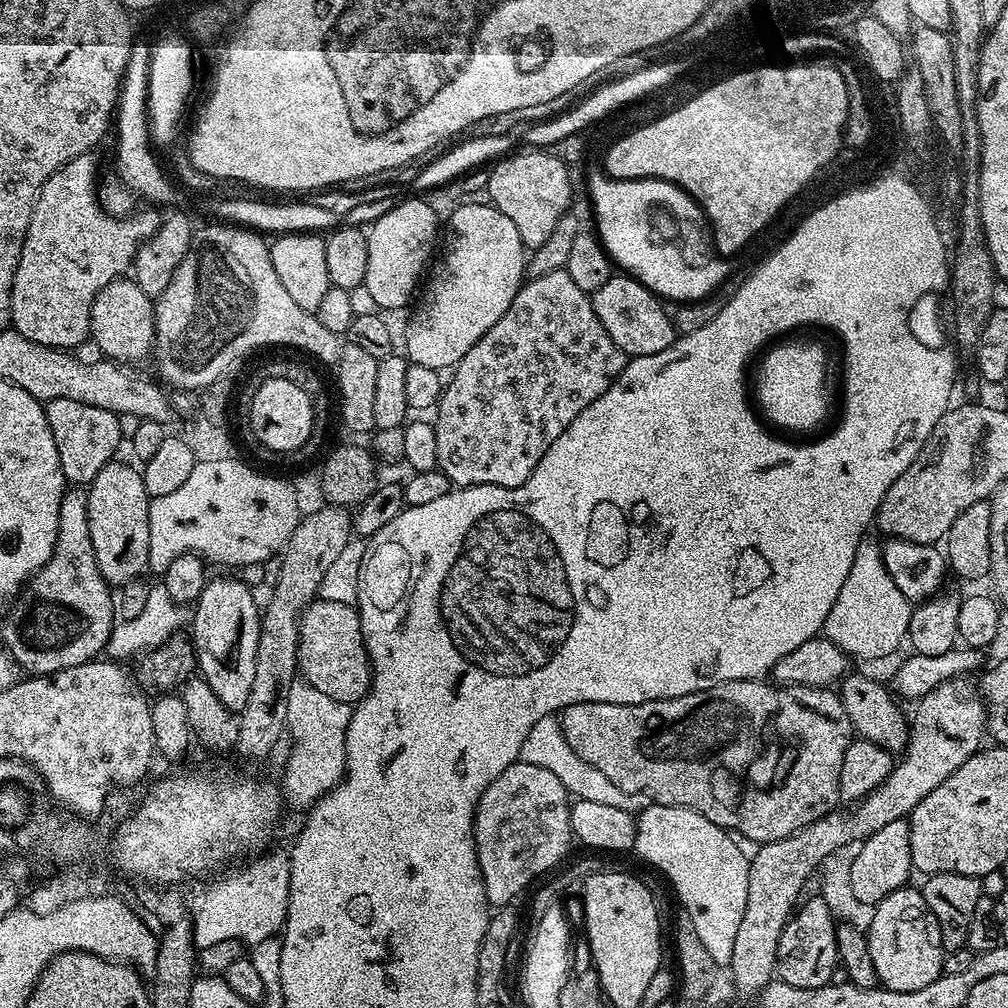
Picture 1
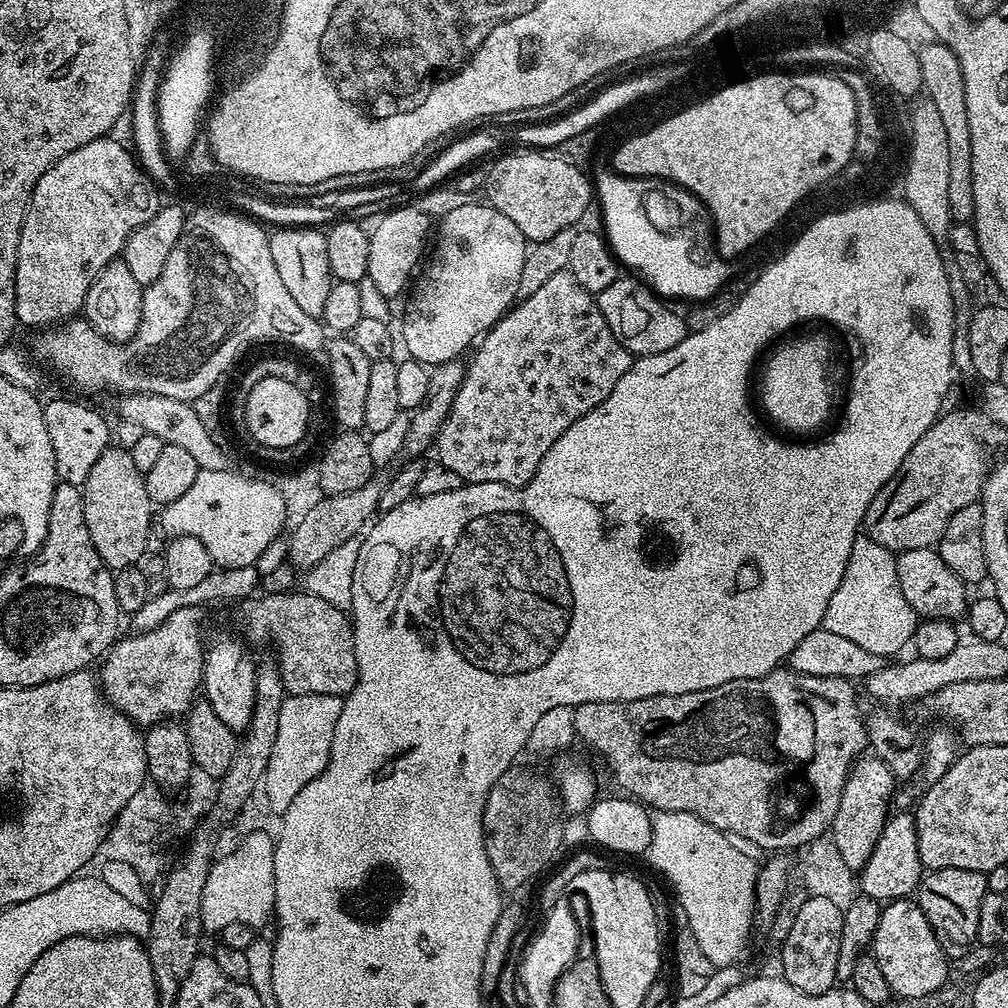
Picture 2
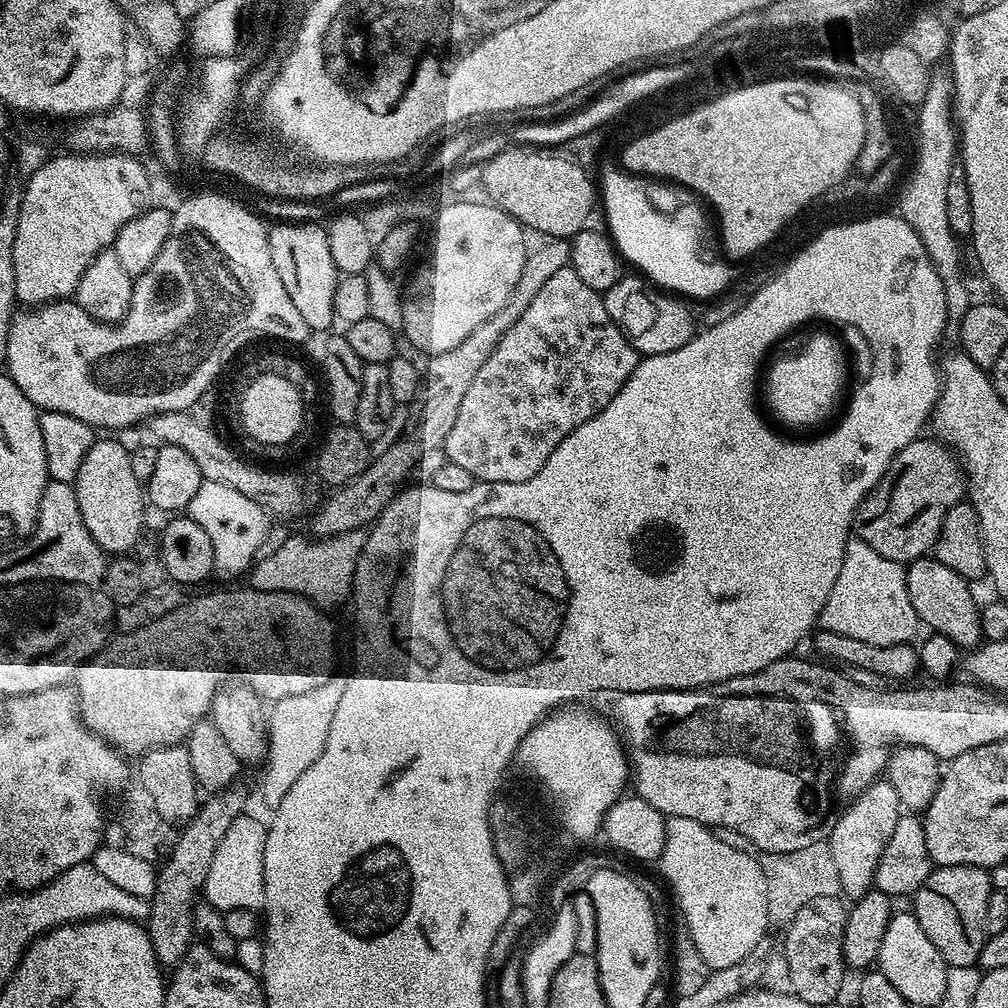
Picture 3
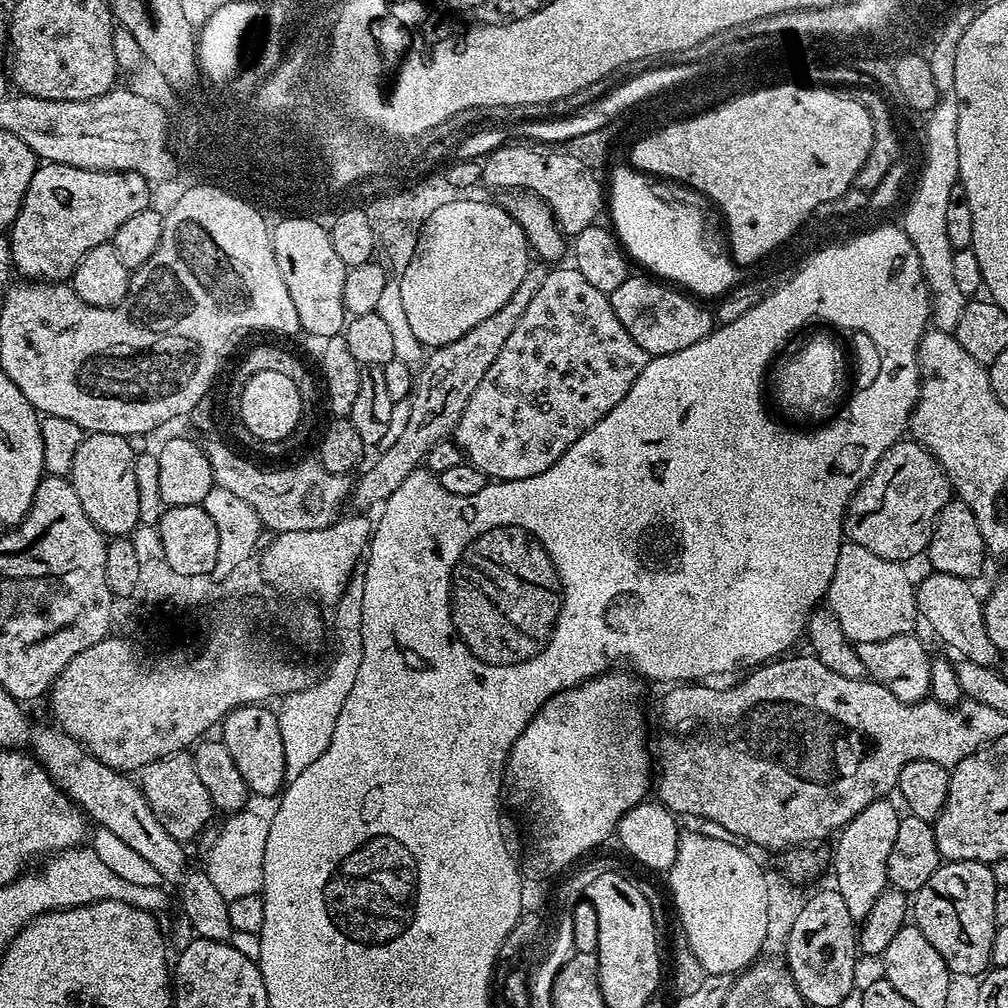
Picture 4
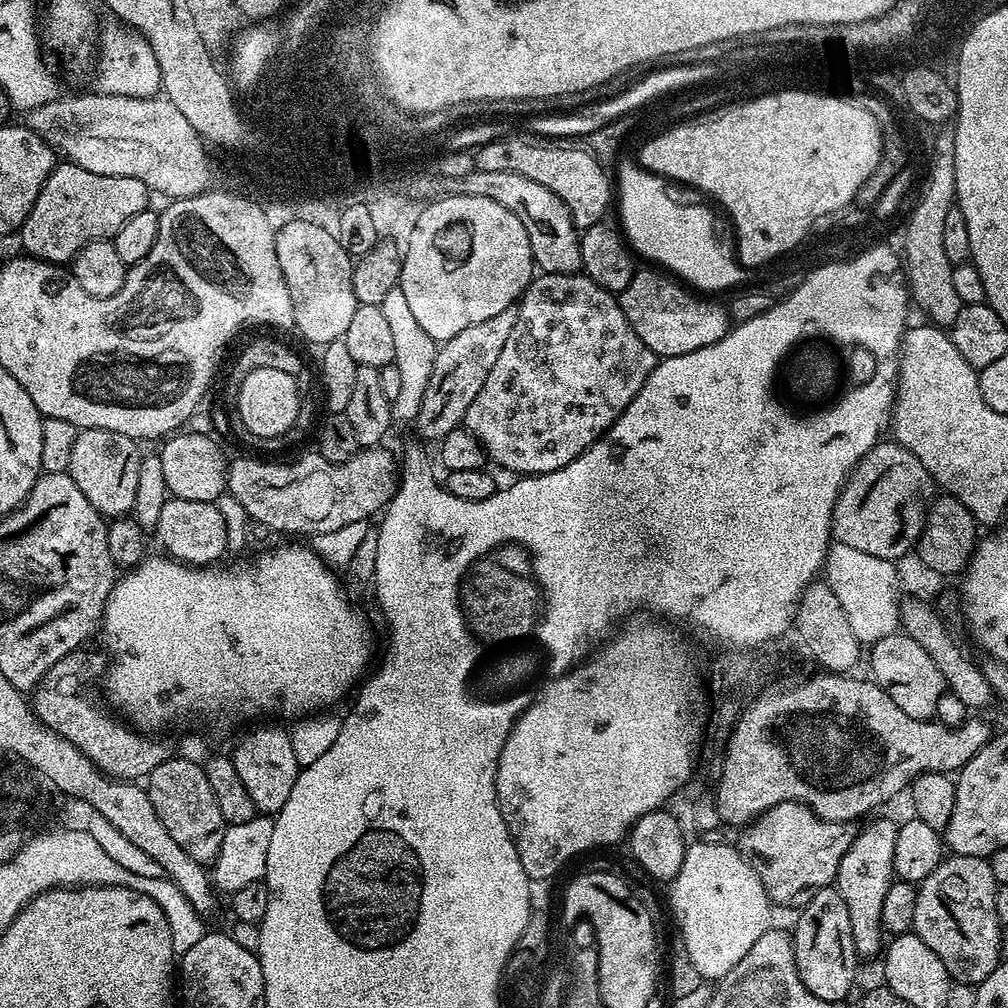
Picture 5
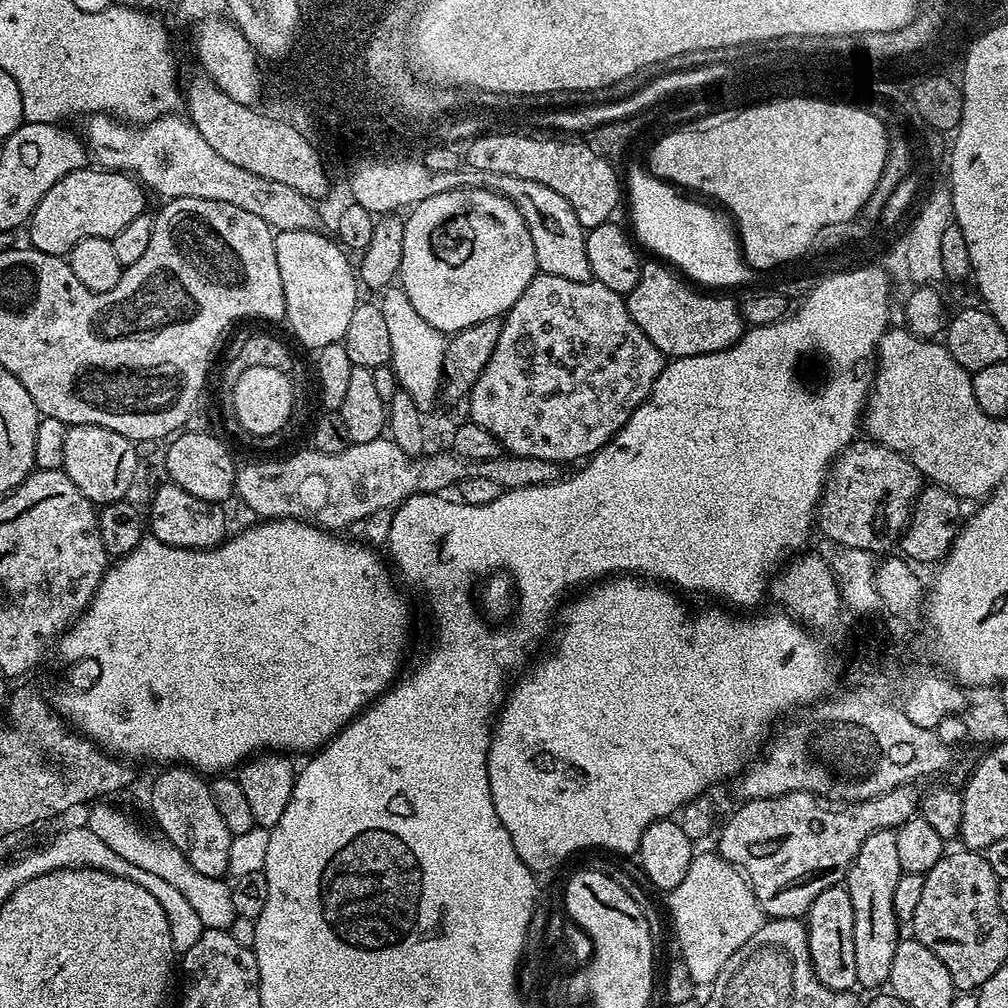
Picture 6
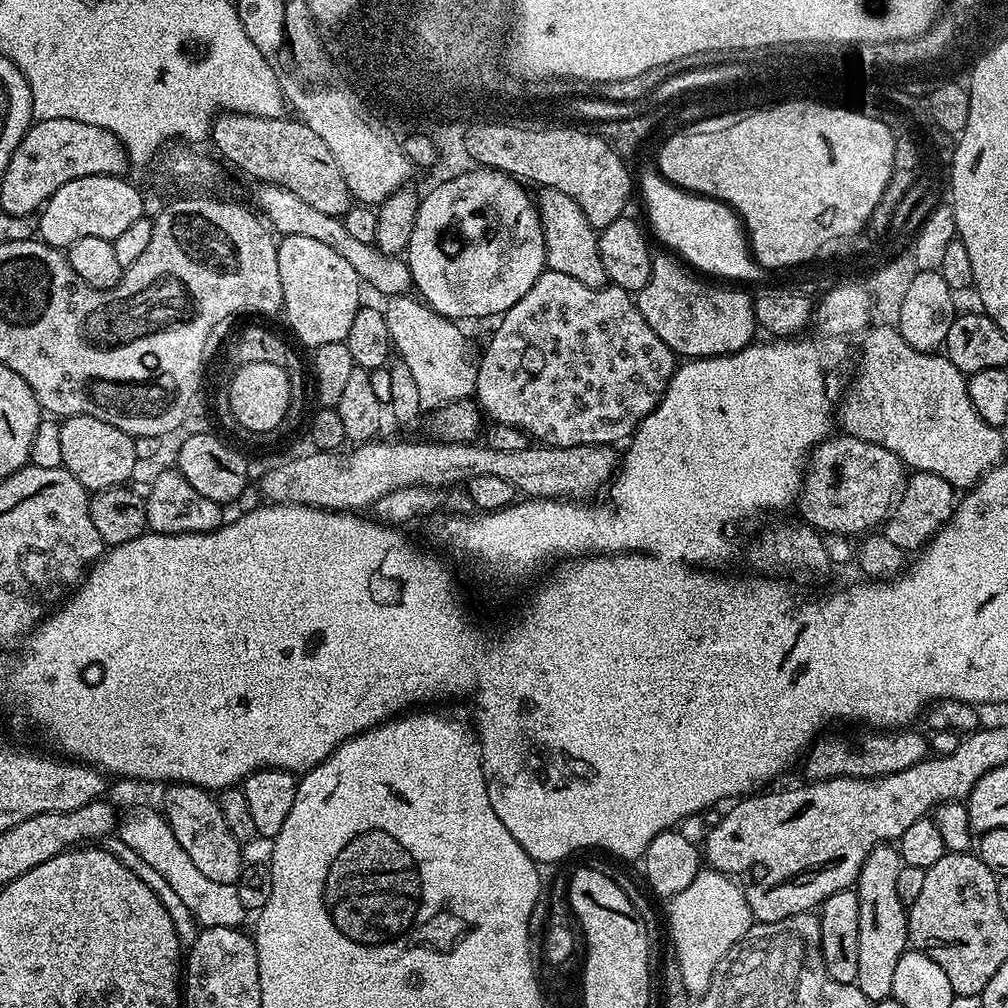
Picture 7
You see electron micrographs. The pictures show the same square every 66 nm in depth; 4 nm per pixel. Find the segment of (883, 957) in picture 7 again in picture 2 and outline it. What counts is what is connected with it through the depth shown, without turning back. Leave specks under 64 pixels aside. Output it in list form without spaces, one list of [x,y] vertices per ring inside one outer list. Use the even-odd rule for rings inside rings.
[[[864,754],[857,759],[848,774],[848,781],[842,790],[842,798],[838,802],[838,814],[830,829],[830,839],[837,846],[849,870],[859,873],[866,866],[870,854],[874,854],[874,844],[882,834],[884,823],[890,815],[888,803],[892,800],[892,791],[898,787],[890,766],[879,760],[874,754]]]

